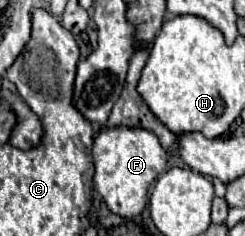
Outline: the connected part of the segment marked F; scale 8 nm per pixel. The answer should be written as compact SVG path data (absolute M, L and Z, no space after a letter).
M115 127L101 131L93 141L95 161L95 191L105 201L107 209L115 215L133 219L139 217L147 205L149 185L165 171L165 149L161 147L155 133L145 129Z

